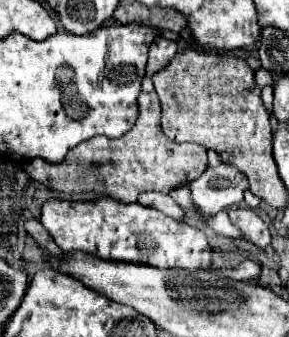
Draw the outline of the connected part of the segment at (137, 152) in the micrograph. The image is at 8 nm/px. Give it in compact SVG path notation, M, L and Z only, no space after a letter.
M141 93L139 119L125 135L109 139L97 135L71 149L61 163L31 159L23 163L23 171L53 191L71 195L95 193L121 203L135 203L143 191L169 193L171 189L197 179L207 169L207 149L195 143L175 143L161 131L161 103L155 93Z

